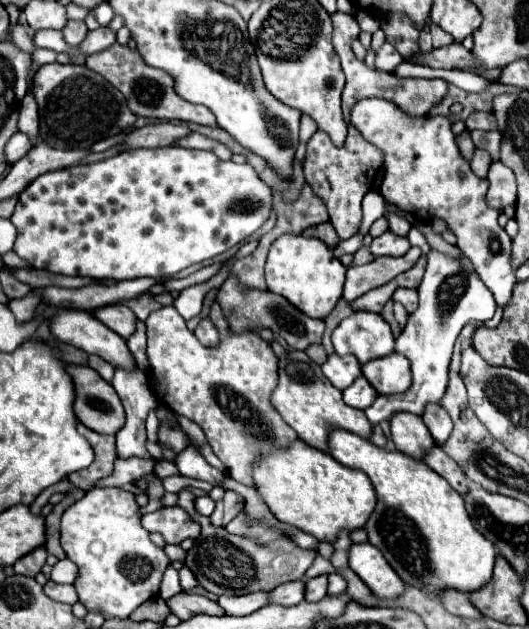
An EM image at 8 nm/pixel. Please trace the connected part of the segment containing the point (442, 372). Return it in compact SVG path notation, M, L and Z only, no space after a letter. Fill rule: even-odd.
M437 250L427 254L425 278L419 292L419 308L409 316L407 326L395 342L395 352L403 354L411 364L411 386L409 390L393 396L377 396L377 400L365 410L365 416L371 424L389 420L395 412L413 412L421 416L427 404L441 404L449 384L449 362L453 354L453 344L467 322L485 322L495 314L495 298L485 288L481 278L475 274L469 260L451 260Z

